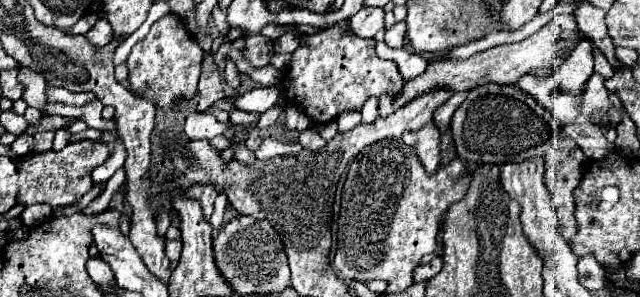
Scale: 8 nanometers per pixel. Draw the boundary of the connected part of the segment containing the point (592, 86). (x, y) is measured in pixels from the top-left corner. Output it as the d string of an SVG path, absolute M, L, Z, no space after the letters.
M593 73L591 81L587 81L587 85L583 89L583 99L579 105L579 117L575 121L571 121L571 125L567 125L567 129L563 129L563 133L567 137L571 137L581 147L585 157L603 159L605 157L605 133L609 129L615 129L621 123L621 119L623 119L623 111L611 105L609 91L605 87L605 79L599 73Z

